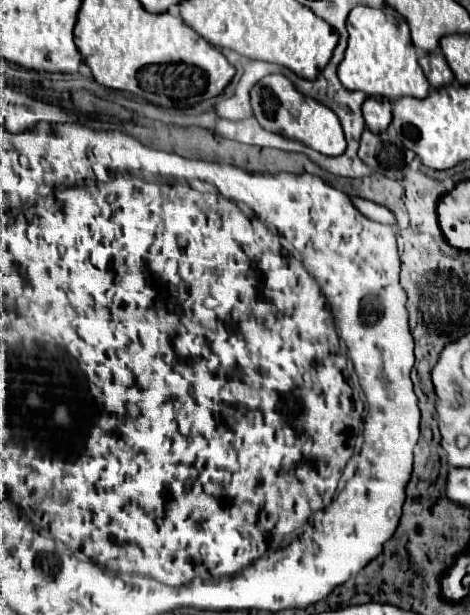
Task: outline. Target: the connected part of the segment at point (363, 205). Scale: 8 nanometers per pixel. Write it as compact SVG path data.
M351 197L351 201L357 207L357 211L363 213L367 219L383 223L383 225L397 225L397 217L389 207L369 201L369 199L363 199L363 197Z

